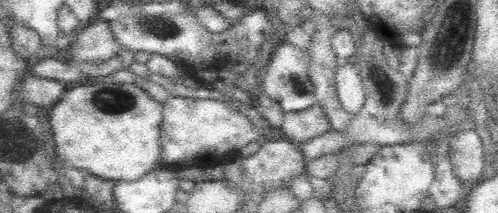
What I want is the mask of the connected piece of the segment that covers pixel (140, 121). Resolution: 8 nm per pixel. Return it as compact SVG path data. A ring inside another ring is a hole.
M87 81L85 85L77 85L69 91L65 91L55 103L53 109L49 113L49 123L51 123L51 131L53 131L53 139L55 139L55 153L57 153L57 161L61 163L61 167L71 167L71 169L79 169L79 171L89 171L91 175L95 175L97 179L105 179L105 181L135 181L141 179L143 175L147 175L149 171L155 171L157 167L161 167L161 103L155 101L153 97L149 97L141 87L137 85L129 85L129 83L101 83L95 85L93 81Z

